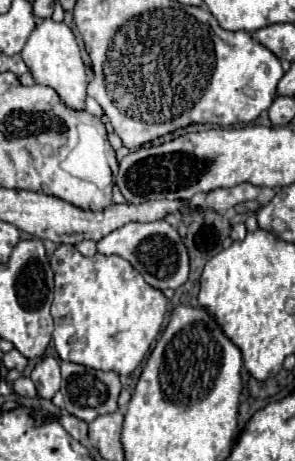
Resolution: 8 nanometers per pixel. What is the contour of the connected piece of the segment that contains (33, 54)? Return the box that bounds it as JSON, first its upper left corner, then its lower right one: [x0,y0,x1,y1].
[21,18,87,110]

